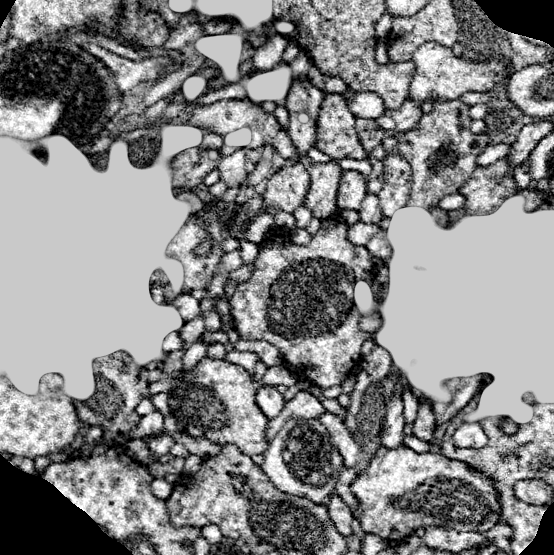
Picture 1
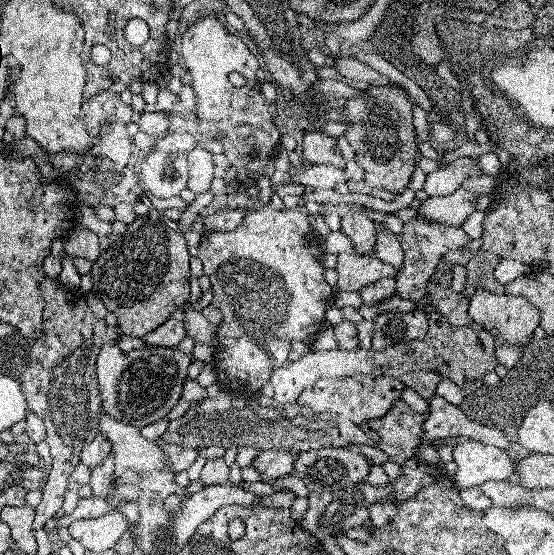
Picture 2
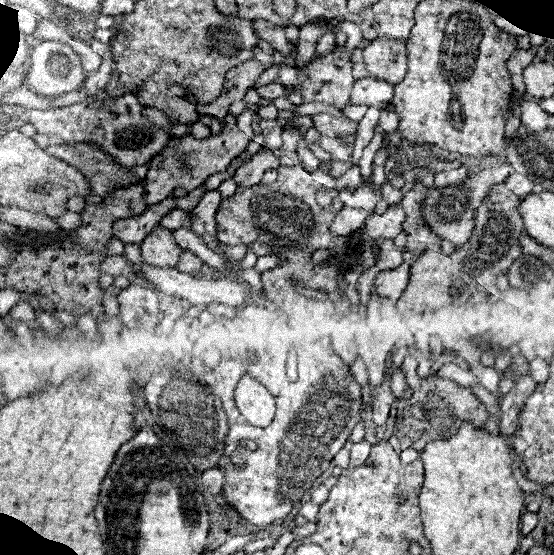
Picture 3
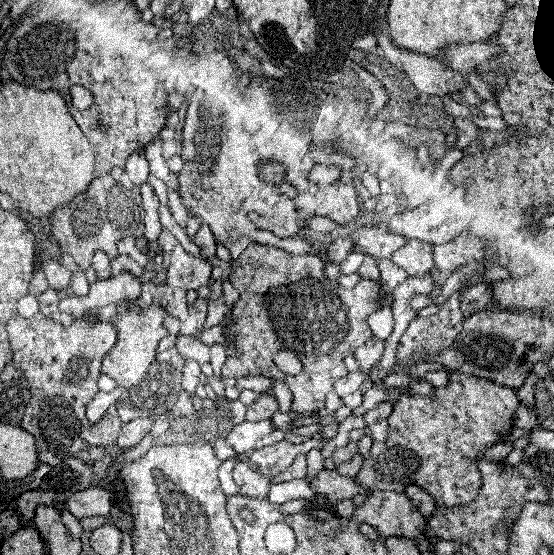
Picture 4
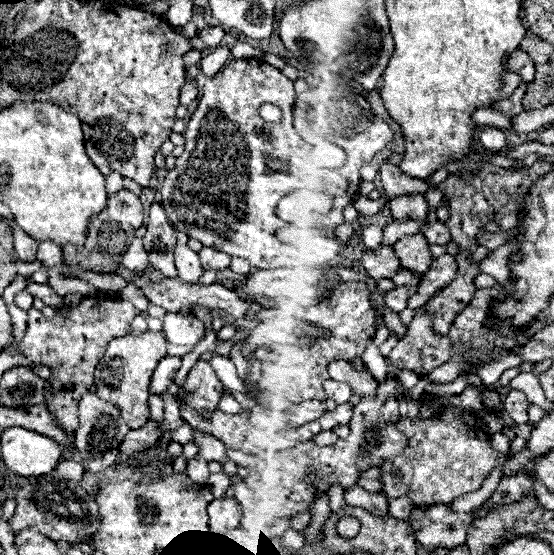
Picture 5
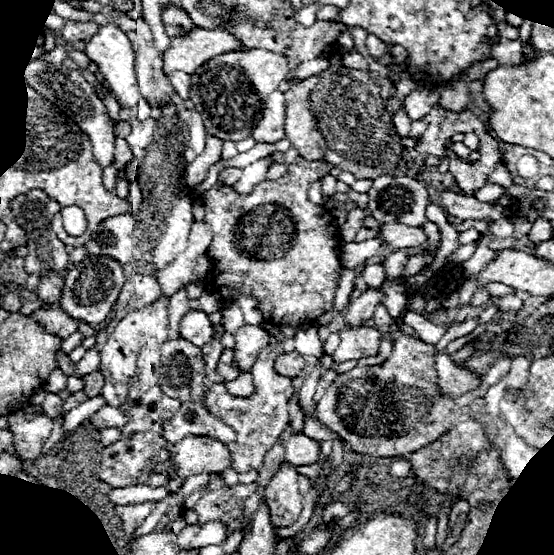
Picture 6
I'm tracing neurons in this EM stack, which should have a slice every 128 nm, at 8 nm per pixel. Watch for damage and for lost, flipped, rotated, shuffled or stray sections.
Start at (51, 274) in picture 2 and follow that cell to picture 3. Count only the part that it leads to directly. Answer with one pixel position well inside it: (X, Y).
(538, 368)

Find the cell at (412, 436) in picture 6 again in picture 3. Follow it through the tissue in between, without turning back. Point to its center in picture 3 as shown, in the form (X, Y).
(138, 303)

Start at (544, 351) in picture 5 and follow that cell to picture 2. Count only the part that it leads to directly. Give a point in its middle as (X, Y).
(461, 355)

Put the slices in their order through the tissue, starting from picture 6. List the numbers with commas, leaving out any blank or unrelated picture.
6, 2, 1, 4, 3, 5

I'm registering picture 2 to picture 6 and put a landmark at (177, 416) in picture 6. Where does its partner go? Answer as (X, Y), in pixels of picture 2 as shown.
(444, 311)

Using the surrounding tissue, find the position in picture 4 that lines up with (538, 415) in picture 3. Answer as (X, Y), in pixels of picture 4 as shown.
(6, 269)

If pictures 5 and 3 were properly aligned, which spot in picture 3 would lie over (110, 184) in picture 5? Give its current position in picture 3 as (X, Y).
(416, 446)

